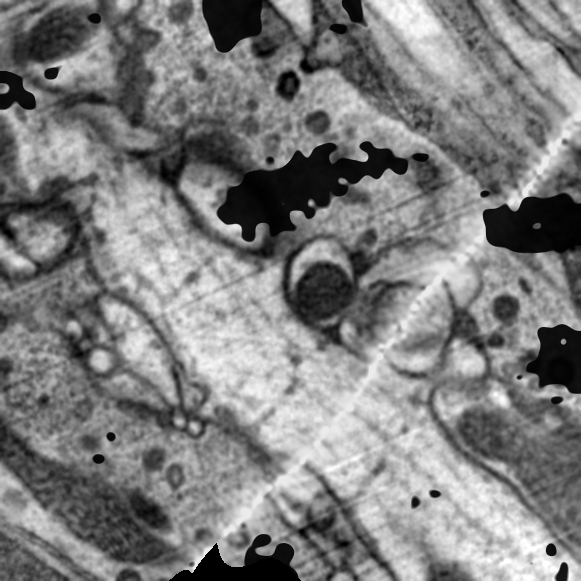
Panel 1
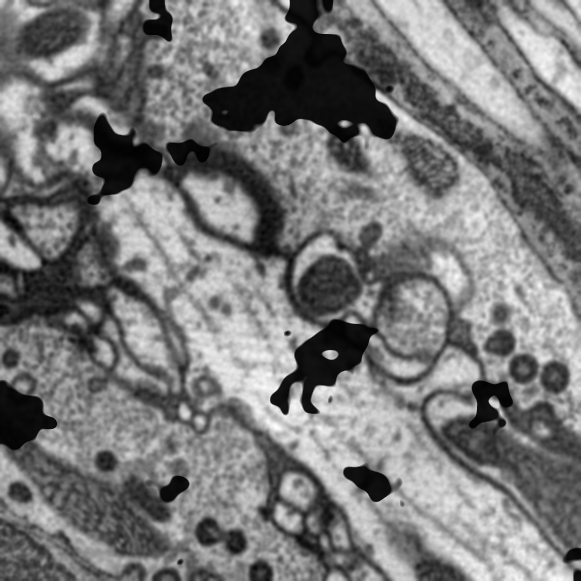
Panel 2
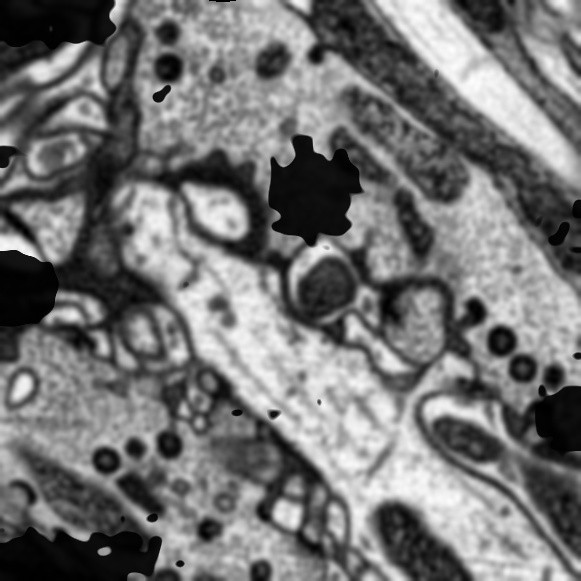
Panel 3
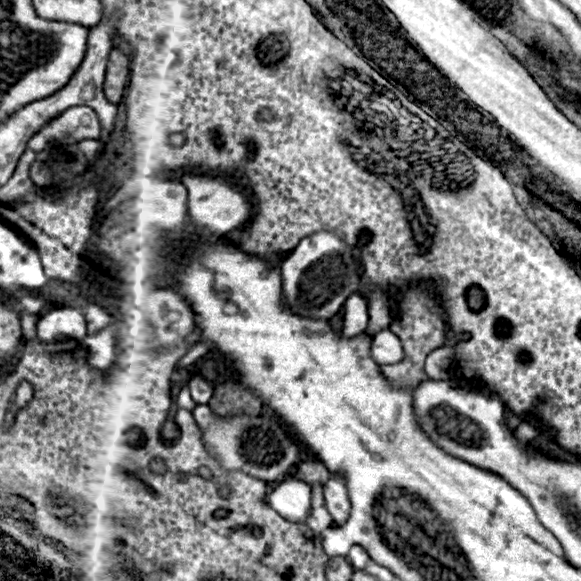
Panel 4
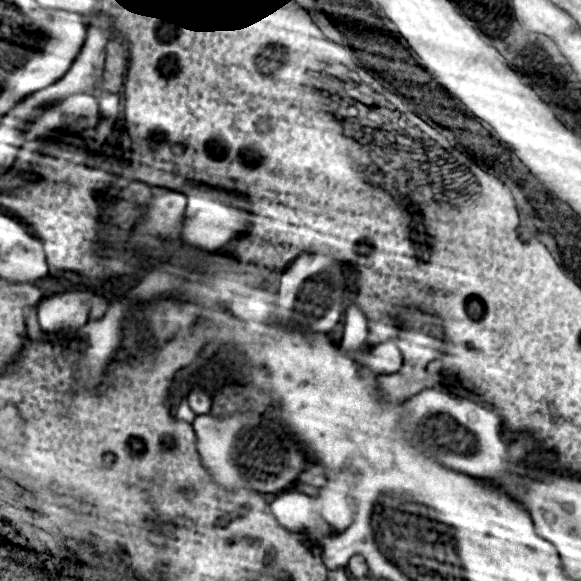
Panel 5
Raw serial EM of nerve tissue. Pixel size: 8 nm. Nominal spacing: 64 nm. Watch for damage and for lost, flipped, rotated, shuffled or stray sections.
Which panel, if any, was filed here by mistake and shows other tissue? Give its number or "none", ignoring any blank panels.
none

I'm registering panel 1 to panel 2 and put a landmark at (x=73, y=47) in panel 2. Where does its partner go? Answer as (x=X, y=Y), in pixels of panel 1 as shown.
(x=68, y=53)

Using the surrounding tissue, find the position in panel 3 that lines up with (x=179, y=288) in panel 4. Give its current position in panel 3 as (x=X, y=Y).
(x=178, y=299)

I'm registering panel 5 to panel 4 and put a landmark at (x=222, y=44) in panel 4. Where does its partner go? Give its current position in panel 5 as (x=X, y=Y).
(x=221, y=55)

